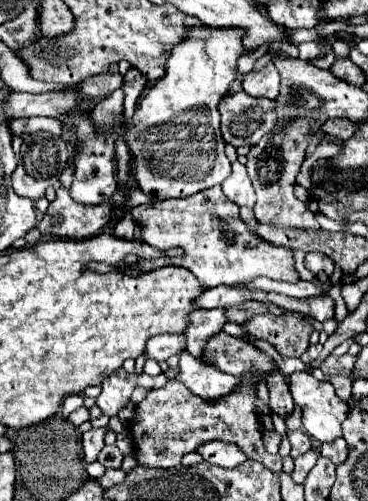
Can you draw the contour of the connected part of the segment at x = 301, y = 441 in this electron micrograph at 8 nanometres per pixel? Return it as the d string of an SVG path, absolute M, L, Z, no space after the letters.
M301 430L289 432L289 442L291 442L291 456L293 456L293 458L309 452L311 446L313 446L311 438L309 438L305 432L301 432Z

